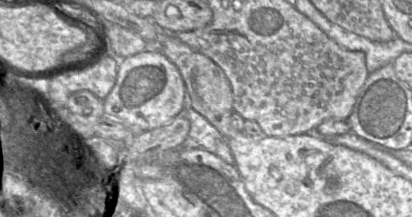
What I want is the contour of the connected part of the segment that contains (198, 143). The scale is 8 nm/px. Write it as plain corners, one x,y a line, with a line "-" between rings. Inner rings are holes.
186,103
184,115
189,120
190,130
186,146
181,147
200,147
215,154
228,164
235,164
225,138
206,118
195,111
189,103

